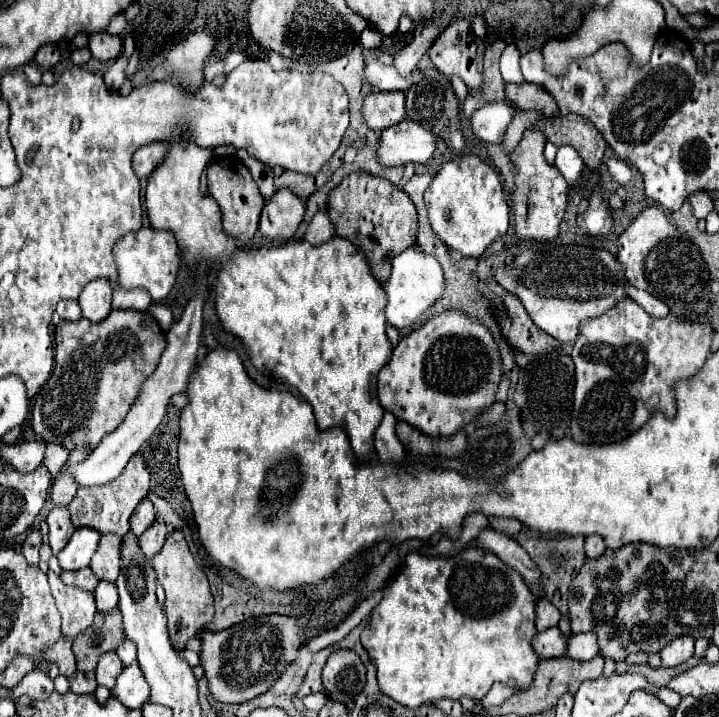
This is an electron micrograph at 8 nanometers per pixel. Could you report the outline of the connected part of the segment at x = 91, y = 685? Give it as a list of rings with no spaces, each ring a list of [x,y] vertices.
[[[75,671],[75,673],[69,677],[69,687],[71,687],[73,693],[93,693],[95,687],[97,687],[95,671],[89,671],[89,673]]]

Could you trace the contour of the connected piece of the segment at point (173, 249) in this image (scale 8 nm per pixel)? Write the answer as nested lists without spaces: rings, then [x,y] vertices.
[[[143,227],[139,233],[129,233],[115,247],[115,257],[119,265],[119,287],[143,287],[151,293],[153,301],[161,301],[169,295],[181,269],[181,251],[175,235],[171,231],[155,231],[153,227]]]

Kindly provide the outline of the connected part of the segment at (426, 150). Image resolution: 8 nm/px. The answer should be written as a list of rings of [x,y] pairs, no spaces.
[[[405,119],[381,133],[381,145],[377,149],[383,165],[425,165],[435,151],[435,135],[421,125]]]

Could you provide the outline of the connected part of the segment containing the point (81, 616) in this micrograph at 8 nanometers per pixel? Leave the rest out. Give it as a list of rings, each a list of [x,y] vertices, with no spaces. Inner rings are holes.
[[[49,571],[47,577],[51,585],[51,595],[63,619],[63,635],[73,639],[93,623],[93,615],[97,613],[93,593],[87,593],[81,587],[65,585],[53,571]]]

